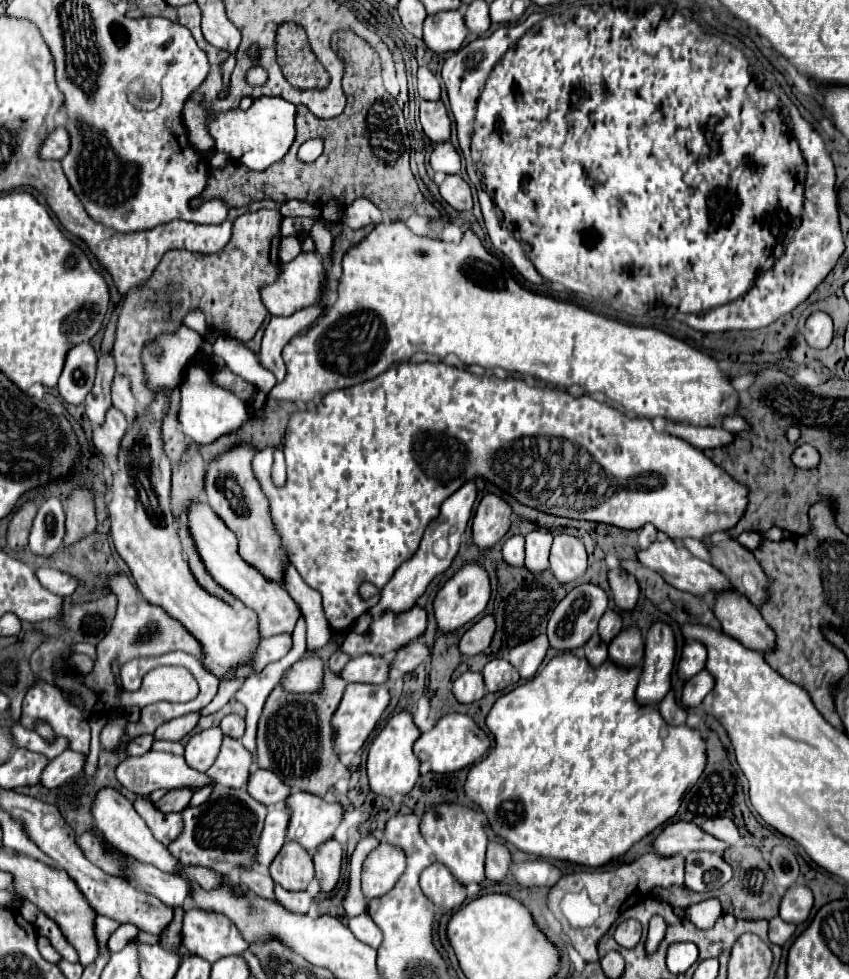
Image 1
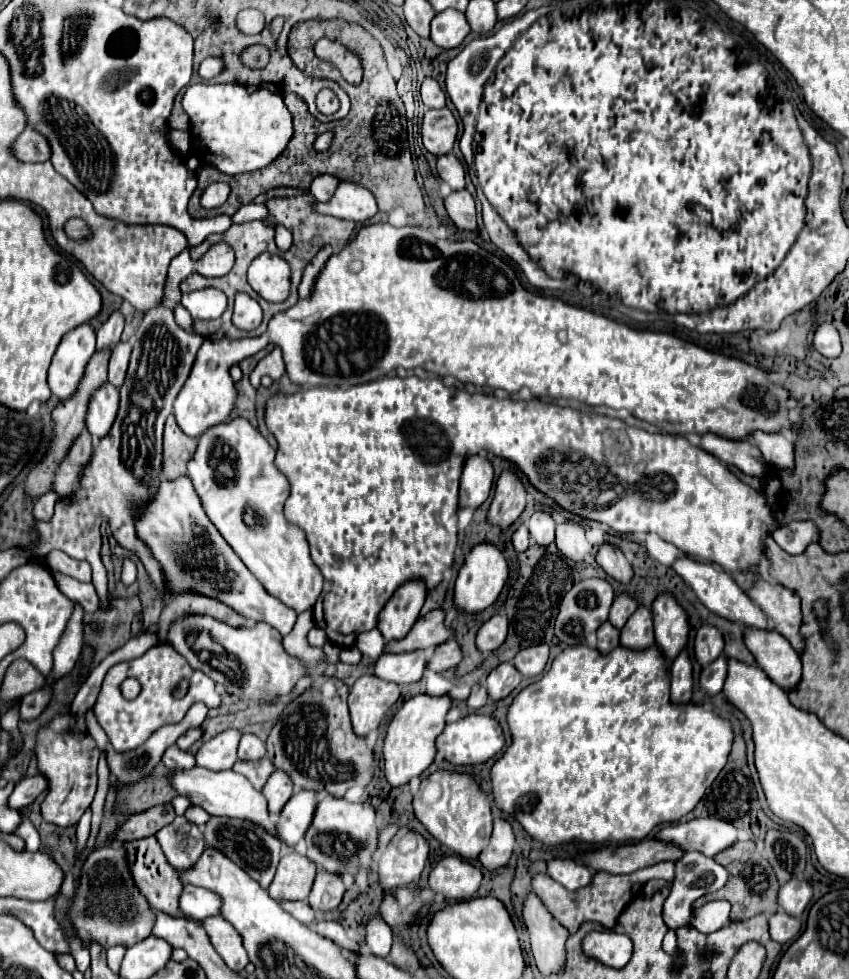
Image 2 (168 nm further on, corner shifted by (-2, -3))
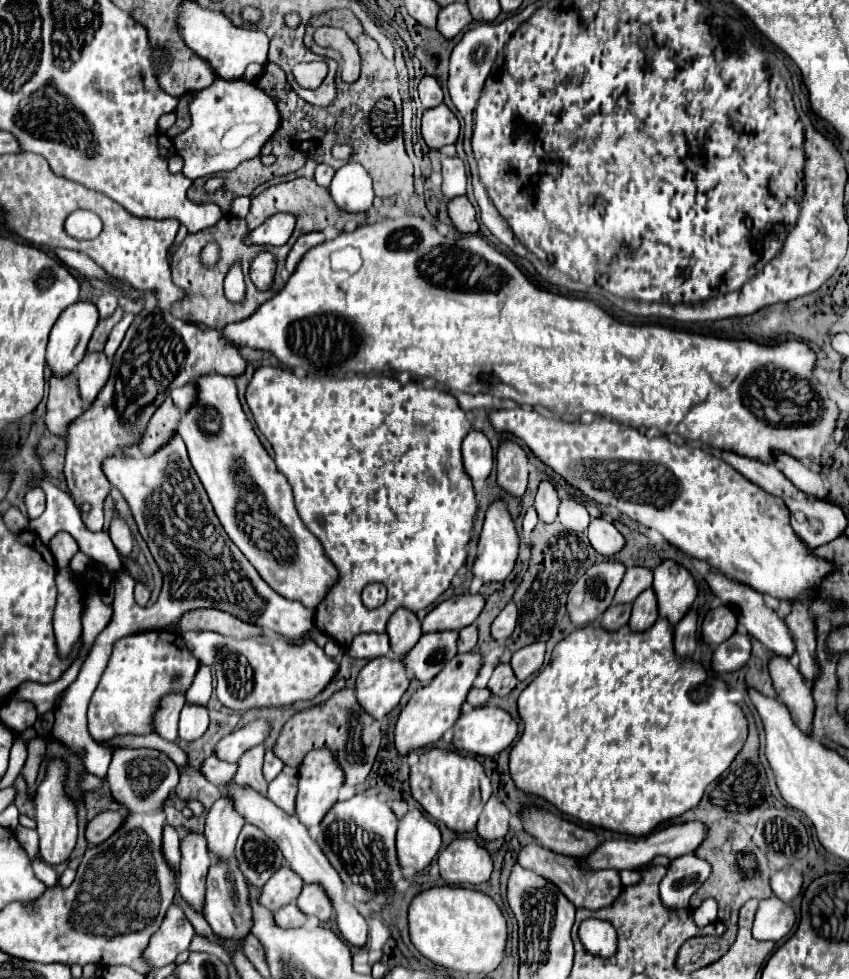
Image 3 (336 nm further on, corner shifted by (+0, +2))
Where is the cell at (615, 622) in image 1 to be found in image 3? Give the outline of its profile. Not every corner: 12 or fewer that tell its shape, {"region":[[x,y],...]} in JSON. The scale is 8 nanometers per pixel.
{"region":[[630,567],[614,603],[632,603],[652,585],[652,571]]}

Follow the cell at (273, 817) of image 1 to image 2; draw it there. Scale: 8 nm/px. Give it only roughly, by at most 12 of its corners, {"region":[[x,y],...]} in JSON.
{"region":[[314,792],[294,794],[278,816],[284,846],[306,853],[304,832],[316,806]]}

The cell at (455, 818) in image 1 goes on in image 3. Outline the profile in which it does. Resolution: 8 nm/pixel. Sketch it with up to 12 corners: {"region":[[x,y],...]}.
{"region":[[426,749],[412,797],[456,833],[476,831],[492,795],[482,763]]}

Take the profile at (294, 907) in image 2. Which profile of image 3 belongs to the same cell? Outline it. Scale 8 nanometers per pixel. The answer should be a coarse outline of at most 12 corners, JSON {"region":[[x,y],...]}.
{"region":[[294,903],[276,911],[278,927],[302,927],[306,915]]}

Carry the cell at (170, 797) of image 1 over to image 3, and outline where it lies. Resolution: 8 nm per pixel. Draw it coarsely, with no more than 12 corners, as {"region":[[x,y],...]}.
{"region":[[118,811],[96,815],[86,827],[88,845],[100,845],[120,825]]}

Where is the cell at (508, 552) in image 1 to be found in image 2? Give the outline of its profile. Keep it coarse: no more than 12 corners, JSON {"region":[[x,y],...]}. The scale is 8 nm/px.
{"region":[[524,524],[514,532],[516,552],[526,552],[530,534]]}

